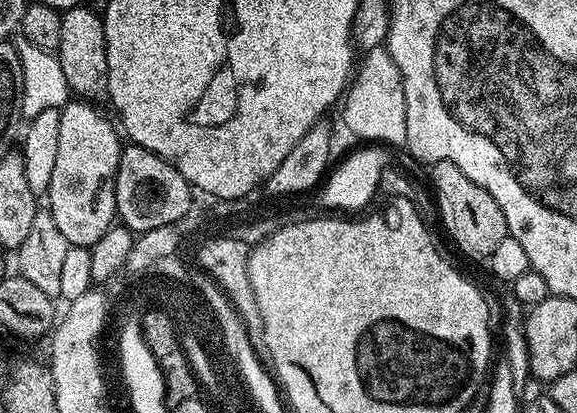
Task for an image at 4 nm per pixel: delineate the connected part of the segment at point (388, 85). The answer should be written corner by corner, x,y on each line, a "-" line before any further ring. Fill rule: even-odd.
386,46
374,47
362,56
353,82
345,92
342,107
348,129
353,134
360,135
363,141
374,141
379,145
406,144
403,78

